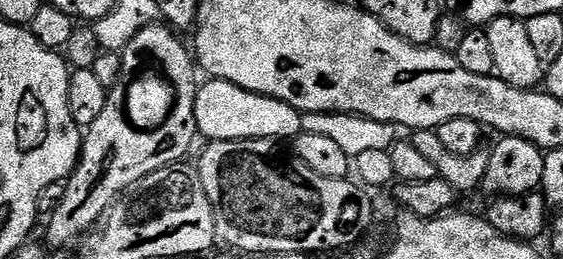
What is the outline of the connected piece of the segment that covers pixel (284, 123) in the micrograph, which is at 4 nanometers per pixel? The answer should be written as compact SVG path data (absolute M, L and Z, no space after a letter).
M206 80L198 87L196 96L198 134L210 142L239 142L245 138L293 140L302 133L302 114L296 108L275 98L248 92L231 82Z

